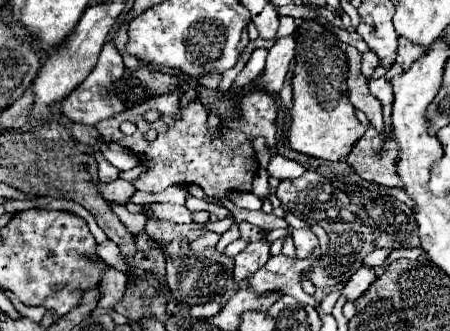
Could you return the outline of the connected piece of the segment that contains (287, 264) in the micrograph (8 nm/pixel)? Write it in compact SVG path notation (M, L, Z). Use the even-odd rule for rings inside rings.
M315 247L315 253L309 259L303 259L303 261L297 261L297 257L275 255L251 279L245 279L245 281L237 283L237 289L243 287L243 285L249 285L249 283L255 287L255 291L281 289L283 295L293 295L301 303L309 303L313 307L319 307L319 303L311 295L307 295L301 289L301 283L299 283L299 275L305 273L319 255L321 255L319 247Z

